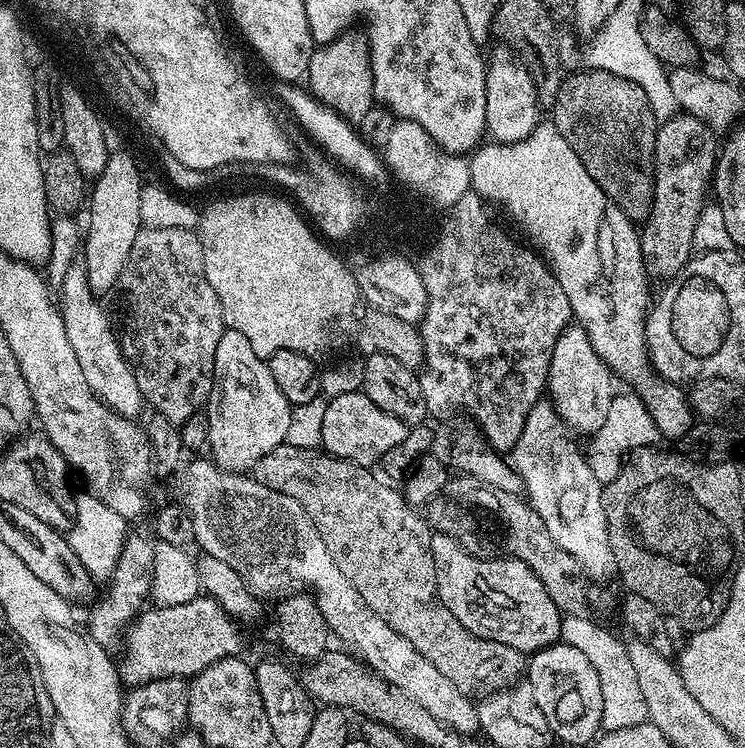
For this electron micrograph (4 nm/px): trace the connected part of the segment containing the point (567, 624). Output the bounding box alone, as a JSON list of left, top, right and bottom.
[560,616,648,732]

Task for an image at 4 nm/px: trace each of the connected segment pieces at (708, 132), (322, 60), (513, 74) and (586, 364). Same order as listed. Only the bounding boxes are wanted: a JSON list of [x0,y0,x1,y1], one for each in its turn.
[[642,114,718,277],[306,30,376,126],[486,48,542,144],[550,326,614,434]]

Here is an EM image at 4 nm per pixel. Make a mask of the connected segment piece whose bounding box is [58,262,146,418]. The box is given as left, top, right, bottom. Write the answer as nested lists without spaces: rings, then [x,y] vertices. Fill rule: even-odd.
[[[74,262],[70,270],[66,270],[66,278],[59,292],[58,311],[64,319],[66,338],[70,338],[70,345],[74,348],[75,357],[82,366],[82,373],[86,376],[90,390],[119,415],[139,417],[140,407],[145,407],[146,404],[145,398],[140,392],[136,374],[130,367],[129,357],[117,333],[116,336],[112,333],[112,324],[108,321],[103,306],[96,301],[99,300],[97,293],[88,289],[88,276],[84,273],[83,263]]]

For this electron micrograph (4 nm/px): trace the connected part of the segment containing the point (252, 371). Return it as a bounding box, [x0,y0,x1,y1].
[206,342,291,473]

